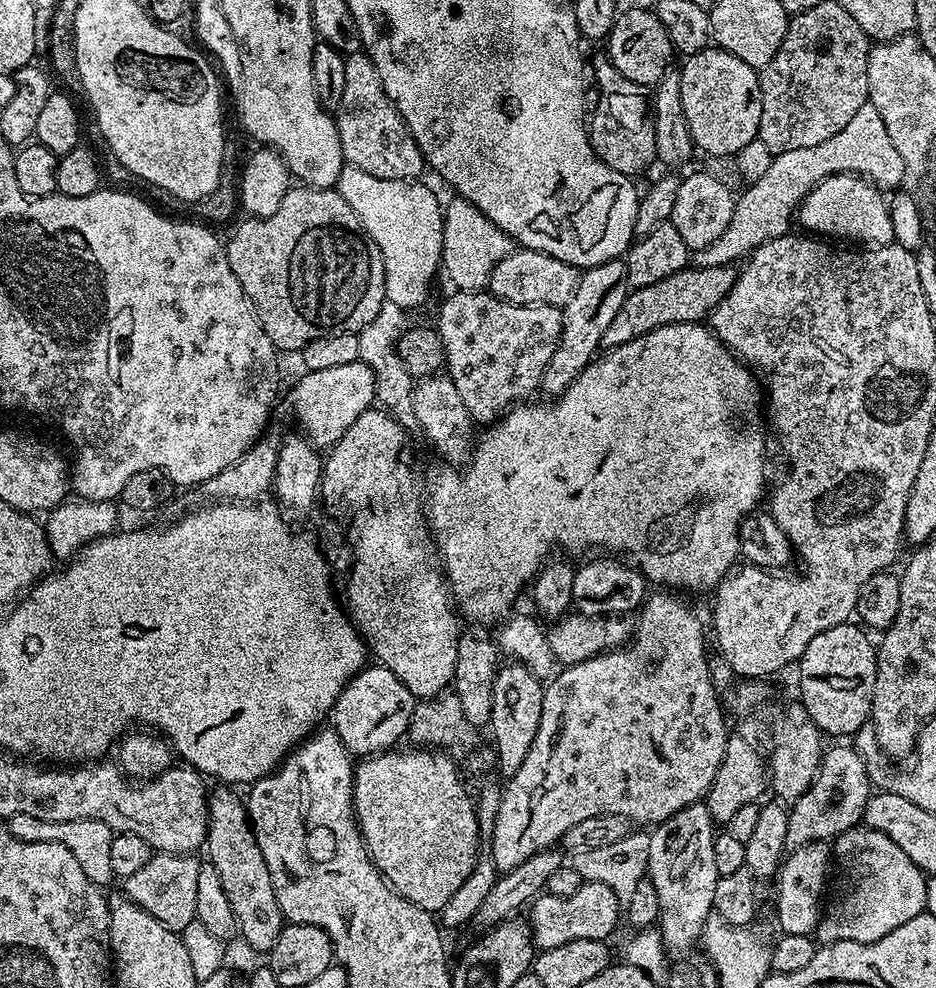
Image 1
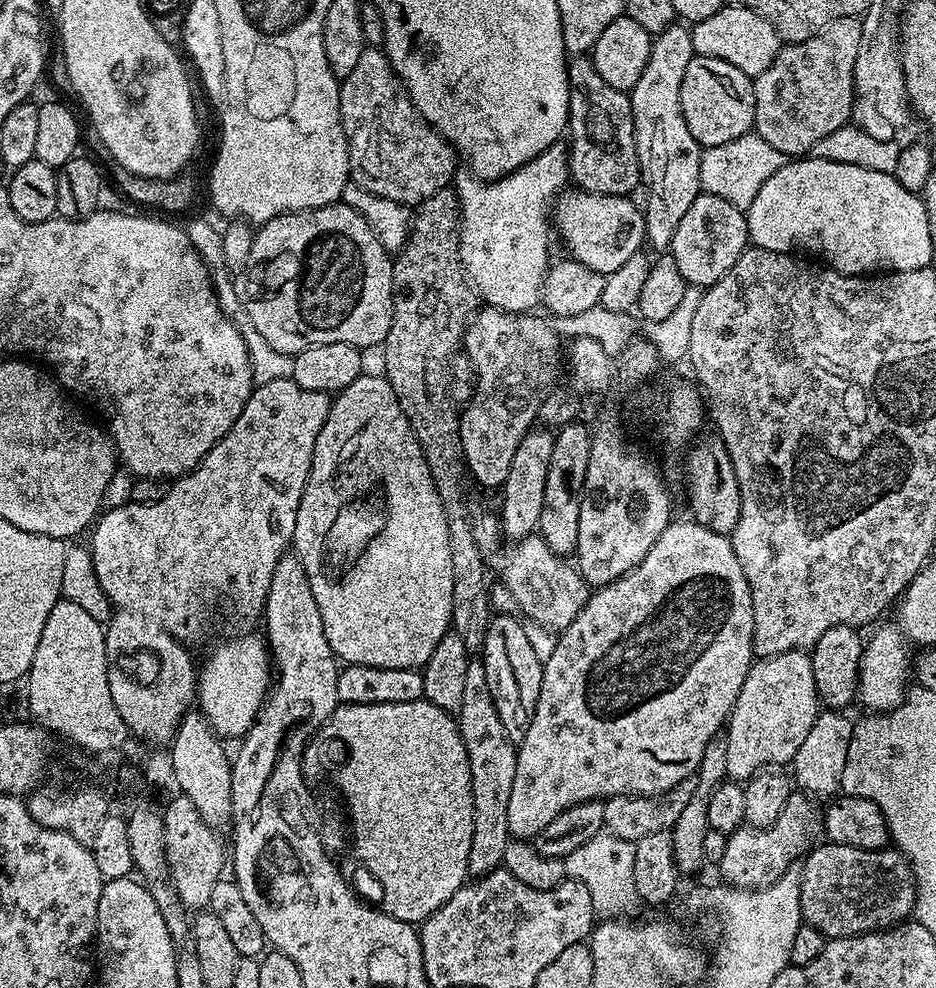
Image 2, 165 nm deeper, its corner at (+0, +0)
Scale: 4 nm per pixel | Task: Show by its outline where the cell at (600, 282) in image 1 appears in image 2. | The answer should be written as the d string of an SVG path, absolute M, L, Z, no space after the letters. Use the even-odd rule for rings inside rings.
M536 426L527 432L514 454L514 462L510 462L510 474L506 474L506 482L502 489L504 497L500 500L498 515L503 535L509 541L521 540L523 536L531 536L540 527L542 518L542 498L546 495L546 473L550 471L550 458L554 454L556 437L546 427Z

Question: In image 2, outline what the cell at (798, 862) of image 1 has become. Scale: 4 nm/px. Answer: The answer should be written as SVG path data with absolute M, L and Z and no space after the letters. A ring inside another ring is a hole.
M831 842L823 843L817 843L802 860L802 867L800 868L800 918L803 923L810 925L814 930L818 930L828 940L837 940L843 936L863 936L866 932L878 932L885 928L891 928L897 924L905 923L912 916L912 908L916 905L916 886L903 855L895 847L885 846L873 850Z

